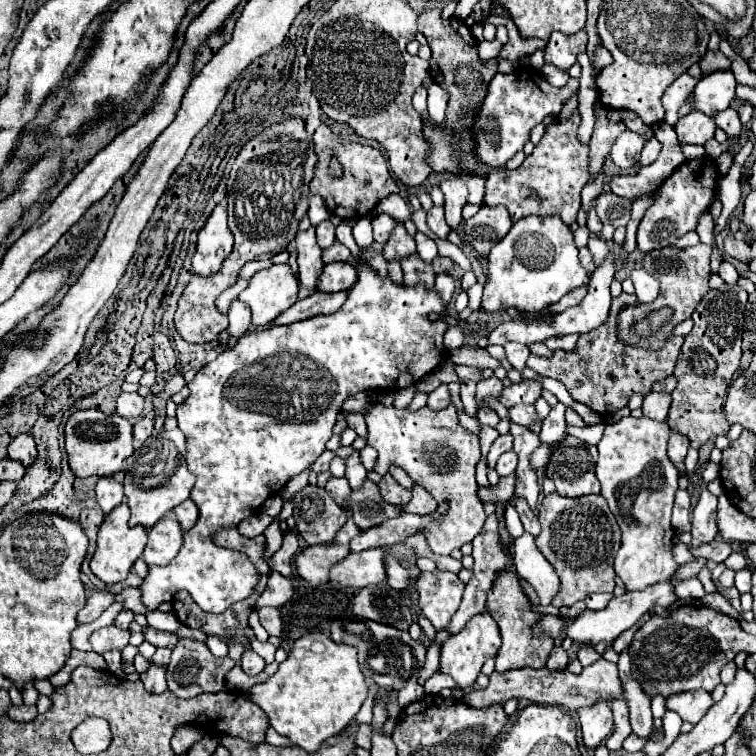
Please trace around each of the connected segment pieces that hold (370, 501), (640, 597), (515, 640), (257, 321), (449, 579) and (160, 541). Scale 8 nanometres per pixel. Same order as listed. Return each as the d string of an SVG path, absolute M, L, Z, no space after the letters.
M365 481L361 489L353 489L349 495L349 509L353 513L353 521L357 527L369 529L381 525L385 519L393 519L401 515L399 505L389 505L379 493L379 487L373 481Z
M659 583L659 585L647 587L643 591L631 591L631 593L625 593L623 597L613 597L609 601L607 609L603 609L603 611L589 611L589 609L585 609L585 613L579 615L569 627L565 627L563 619L553 617L553 615L545 615L541 619L541 633L549 635L553 639L557 635L565 633L565 637L571 637L577 643L591 641L593 645L597 645L599 641L615 641L623 631L627 631L629 627L633 627L641 619L641 615L647 613L651 607L669 607L675 601L677 601L677 597L673 595L673 587L669 583Z
M513 561L493 581L493 587L489 589L489 595L487 595L487 611L497 621L499 629L501 629L501 637L503 637L503 645L495 657L495 661L497 661L495 671L509 671L509 669L521 669L521 667L539 669L545 665L545 661L553 649L553 639L541 639L541 637L533 635L533 623L537 623L537 619L541 619L543 613L533 611L533 605L529 603L523 587L517 579L517 573L513 571Z
M273 265L257 271L239 299L251 309L253 325L265 327L299 299L299 283L289 265Z
M435 569L431 573L421 573L415 581L415 587L419 589L421 613L437 631L445 629L459 609L465 583L455 573Z
M165 515L149 531L149 541L143 551L143 561L147 565L167 565L183 545L183 529L177 519Z

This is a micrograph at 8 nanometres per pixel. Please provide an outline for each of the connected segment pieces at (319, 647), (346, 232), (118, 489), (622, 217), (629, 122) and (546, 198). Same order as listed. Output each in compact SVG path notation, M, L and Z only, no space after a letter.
M307 633L293 643L287 659L265 683L249 689L251 701L269 717L271 727L289 737L293 745L305 751L317 751L319 745L343 731L367 699L365 675L357 663L357 649L337 645L323 633Z
M341 223L341 225L337 227L337 241L341 241L341 243L351 251L353 257L359 255L359 249L357 249L357 243L355 243L355 239L353 239L353 235L351 235L351 227L349 227L349 225Z
M113 477L109 479L99 479L97 487L95 487L95 493L97 493L97 503L101 505L103 513L111 513L117 505L123 503L123 485L117 483Z
M609 189L597 197L597 215L601 223L611 223L613 227L627 225L631 217L631 201L613 195Z
M625 110L621 116L621 121L629 130L642 135L647 140L651 139L654 136L653 129L650 126L642 123L638 115L632 111Z
M573 111L573 115L565 123L553 123L551 127L547 127L543 139L535 145L533 153L529 157L525 157L521 167L517 167L513 171L493 169L485 181L483 203L491 205L491 207L493 205L507 207L513 221L519 221L529 215L559 215L567 225L573 225L577 219L577 211L581 207L581 189L585 187L585 183L589 179L589 171L587 171L589 149L577 141L577 127L579 127L579 111Z

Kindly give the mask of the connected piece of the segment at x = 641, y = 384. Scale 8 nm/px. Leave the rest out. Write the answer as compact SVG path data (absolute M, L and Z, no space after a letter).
M621 293L619 297L613 299L609 321L603 323L597 331L581 335L577 339L575 351L553 351L551 357L529 355L527 367L537 371L543 377L561 381L575 401L587 405L589 409L597 411L599 415L611 415L611 413L627 407L629 397L633 393L647 395L651 391L653 383L657 383L673 373L679 349L683 345L683 337L669 337L665 341L665 347L659 351L637 349L637 347L621 343L619 337L615 335L615 331L617 331L619 313L625 307L625 303L637 305L639 299L635 297L635 294Z

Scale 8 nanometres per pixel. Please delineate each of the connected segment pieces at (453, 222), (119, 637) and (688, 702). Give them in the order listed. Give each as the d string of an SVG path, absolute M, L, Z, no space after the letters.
M445 179L439 183L443 195L445 195L445 219L449 227L457 227L463 223L461 209L467 203L467 185L461 179Z
M115 625L103 627L91 635L91 645L93 645L93 651L97 653L105 653L111 649L123 649L127 643L129 643L129 631L123 631Z
M683 691L677 695L671 695L667 699L667 711L675 711L683 721L689 721L691 725L701 719L701 715L713 705L713 697L709 691Z

